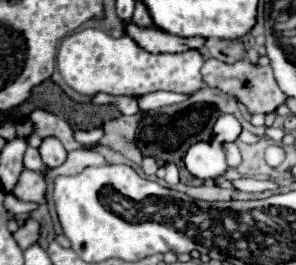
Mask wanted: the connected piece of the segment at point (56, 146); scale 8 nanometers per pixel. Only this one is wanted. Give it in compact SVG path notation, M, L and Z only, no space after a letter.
M53 136L41 140L41 144L39 144L39 154L41 154L41 160L43 160L43 164L45 164L47 168L57 168L57 166L61 166L61 164L65 162L65 158L67 158L67 150L65 150L63 144L61 144L57 138L53 138Z

